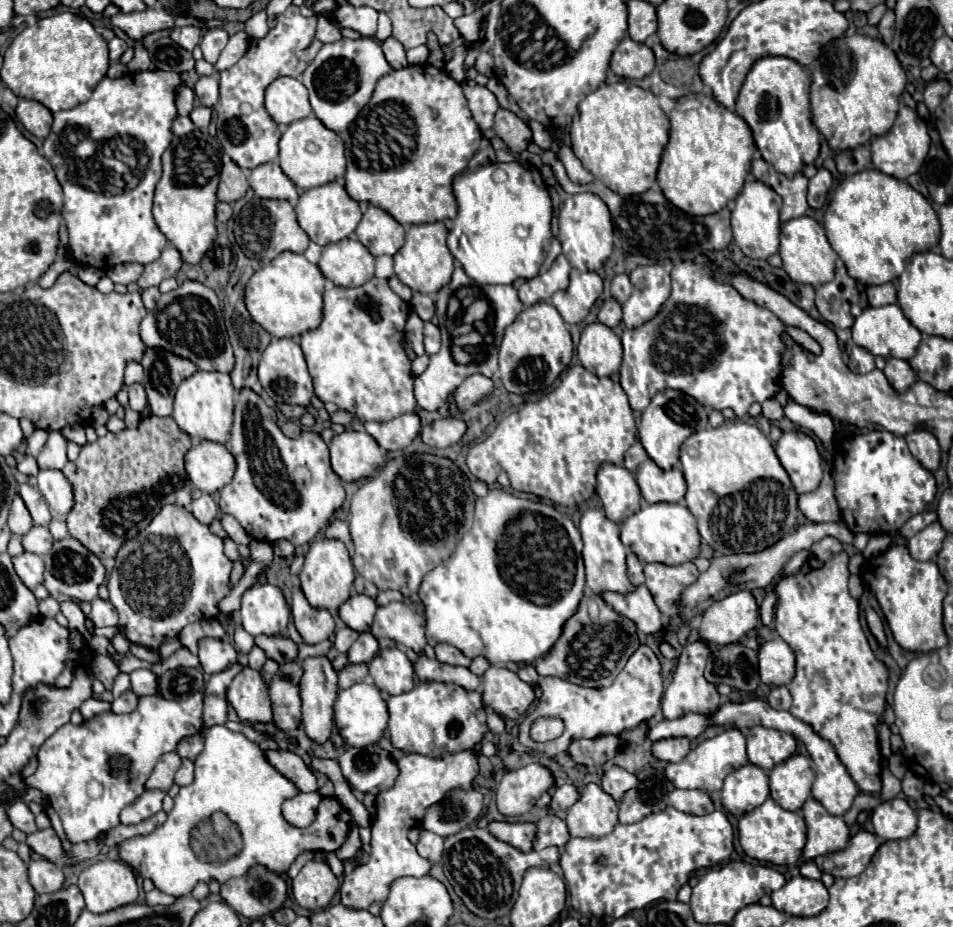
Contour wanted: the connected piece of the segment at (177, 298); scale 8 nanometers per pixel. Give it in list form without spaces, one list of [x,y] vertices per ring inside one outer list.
[[[186,280],[176,290],[162,294],[156,308],[148,312],[140,324],[140,338],[144,344],[164,346],[166,352],[192,360],[200,370],[206,372],[230,372],[234,366],[234,354],[228,342],[218,296],[202,282]]]

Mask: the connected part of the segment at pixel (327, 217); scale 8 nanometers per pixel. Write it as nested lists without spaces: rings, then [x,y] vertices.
[[[330,182],[330,184],[316,186],[316,188],[302,192],[302,196],[296,204],[296,216],[298,216],[300,228],[310,236],[310,240],[320,246],[326,246],[326,244],[338,242],[342,238],[348,238],[356,230],[356,226],[362,218],[362,212],[360,212],[358,202],[354,202],[348,196],[344,186]]]

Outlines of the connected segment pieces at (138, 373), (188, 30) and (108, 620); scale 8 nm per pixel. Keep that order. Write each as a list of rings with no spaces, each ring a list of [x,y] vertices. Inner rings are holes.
[[[132,362],[132,364],[136,364],[136,366],[130,366],[130,368],[126,370],[126,386],[134,384],[134,382],[144,382],[144,369],[142,365],[137,362]]]
[[[184,26],[184,28],[174,28],[172,34],[170,34],[170,38],[176,44],[180,44],[184,50],[192,52],[200,44],[200,40],[202,40],[202,32],[196,26]]]
[[[94,598],[90,618],[92,618],[94,626],[118,626],[118,612],[114,610],[114,606],[108,600]]]

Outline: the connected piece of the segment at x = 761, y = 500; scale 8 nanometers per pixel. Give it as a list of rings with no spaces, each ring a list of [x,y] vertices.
[[[724,422],[720,428],[694,432],[680,448],[680,464],[688,482],[686,506],[716,554],[760,552],[796,528],[798,494],[758,426]]]

